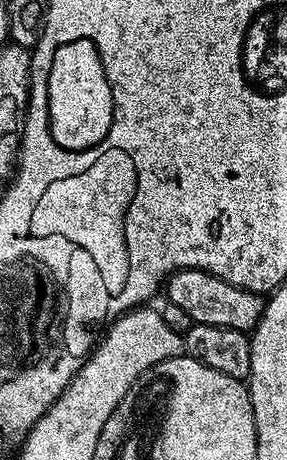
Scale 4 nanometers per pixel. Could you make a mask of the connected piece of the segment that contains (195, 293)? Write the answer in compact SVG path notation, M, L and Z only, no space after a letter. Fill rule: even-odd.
M185 268L169 277L163 288L168 303L180 306L193 319L194 324L227 326L240 332L249 332L256 328L265 309L265 300L251 290L243 290L234 284L220 280L198 268Z

